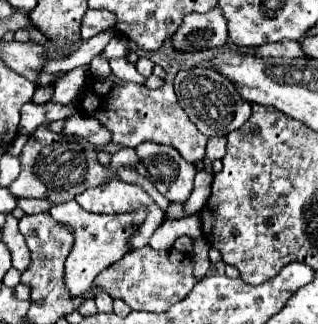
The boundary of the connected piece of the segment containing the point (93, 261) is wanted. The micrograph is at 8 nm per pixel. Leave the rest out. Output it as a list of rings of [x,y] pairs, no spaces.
[[[75,200],[65,202],[65,204],[53,204],[49,214],[59,224],[67,224],[73,228],[75,246],[65,262],[65,284],[73,296],[81,296],[83,292],[87,292],[89,286],[93,284],[93,278],[101,270],[109,268],[113,262],[121,260],[129,252],[129,238],[137,232],[137,228],[145,220],[145,210],[135,210],[131,214],[103,216],[103,214],[85,212],[81,206],[77,206]]]

